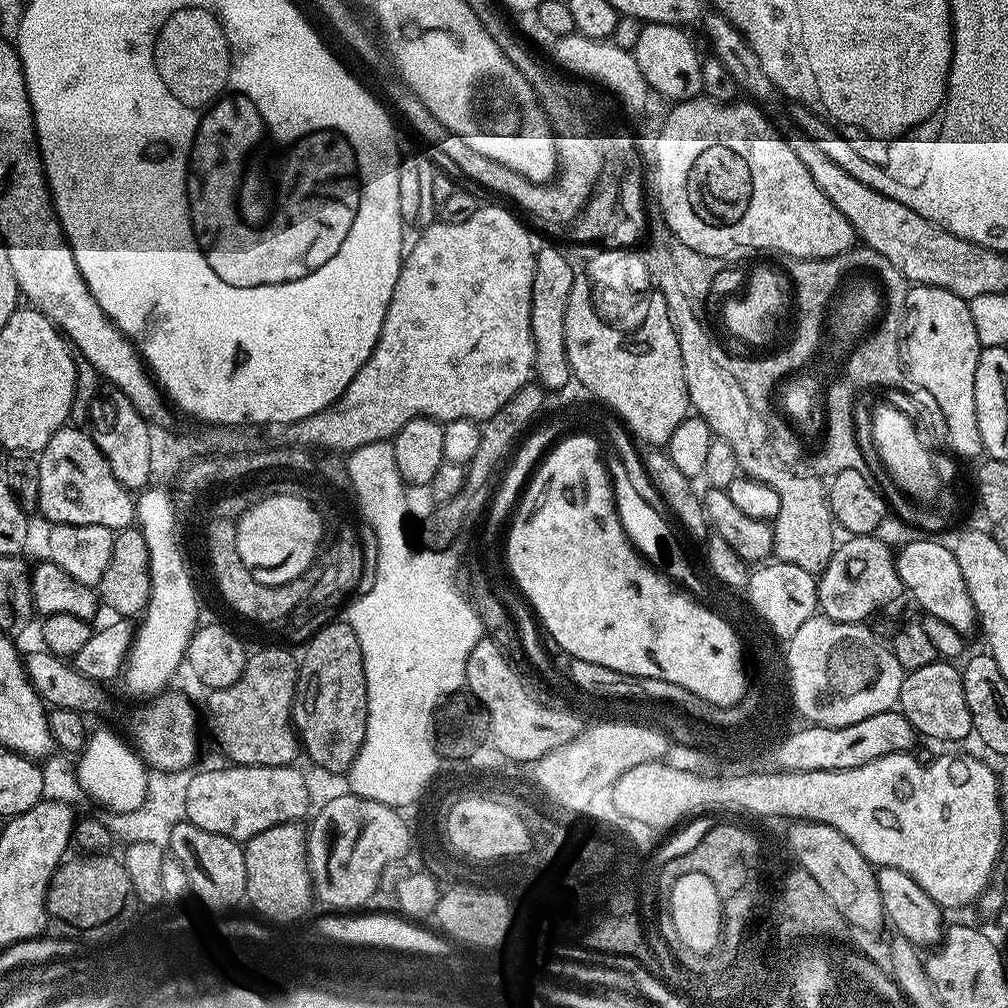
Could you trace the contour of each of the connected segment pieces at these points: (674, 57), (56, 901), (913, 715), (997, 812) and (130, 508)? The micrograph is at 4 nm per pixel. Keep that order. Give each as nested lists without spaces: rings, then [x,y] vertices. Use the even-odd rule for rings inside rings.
[[[645,23],[641,28],[644,29],[636,36],[634,55],[649,89],[653,93],[661,92],[668,100],[676,100],[672,102],[697,99],[703,86],[702,56],[696,53],[691,38],[684,33],[687,31],[675,24]]]
[[[84,854],[81,860],[65,859],[48,884],[52,911],[75,924],[94,924],[128,904],[133,895],[131,880],[123,863],[109,854]]]
[[[937,660],[907,673],[899,694],[899,709],[921,736],[933,736],[942,742],[958,742],[971,737],[972,719],[966,705],[961,671],[948,660]]]
[[[908,752],[890,753],[886,757],[879,757],[854,769],[820,769],[813,772],[772,770],[772,780],[776,780],[776,812],[779,812],[782,818],[793,816],[791,819],[796,822],[813,820],[819,824],[834,826],[834,830],[838,830],[843,836],[850,838],[850,842],[854,842],[854,846],[867,858],[869,864],[877,869],[902,870],[902,874],[914,878],[914,882],[918,882],[918,886],[922,886],[922,890],[926,890],[926,894],[930,894],[930,898],[934,898],[934,902],[939,904],[941,909],[964,908],[967,904],[975,905],[980,895],[988,889],[988,885],[993,883],[995,876],[992,875],[996,872],[996,863],[999,862],[1000,851],[1004,848],[1006,817],[1002,814],[1000,805],[1000,782],[997,769],[995,767],[992,769],[986,761],[979,760],[976,756],[940,756],[937,760],[930,761],[928,768],[923,768],[912,756],[914,755]]]
[[[83,427],[60,428],[38,453],[38,509],[49,525],[106,526],[113,530],[133,527],[136,500],[129,489],[114,478],[110,462],[98,450],[91,435]]]

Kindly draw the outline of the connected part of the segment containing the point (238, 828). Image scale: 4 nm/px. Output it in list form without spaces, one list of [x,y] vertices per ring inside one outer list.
[[[242,764],[239,766],[227,766],[228,768],[208,768],[205,772],[196,772],[188,780],[188,785],[182,788],[183,798],[186,800],[184,820],[189,824],[198,826],[202,830],[206,830],[210,834],[222,834],[226,838],[237,842],[246,842],[250,838],[254,838],[254,834],[262,834],[262,830],[270,830],[279,824],[291,824],[293,822],[303,821],[303,816],[309,815],[308,807],[310,801],[307,794],[307,782],[305,773],[296,769],[296,766],[262,766],[261,764]]]

